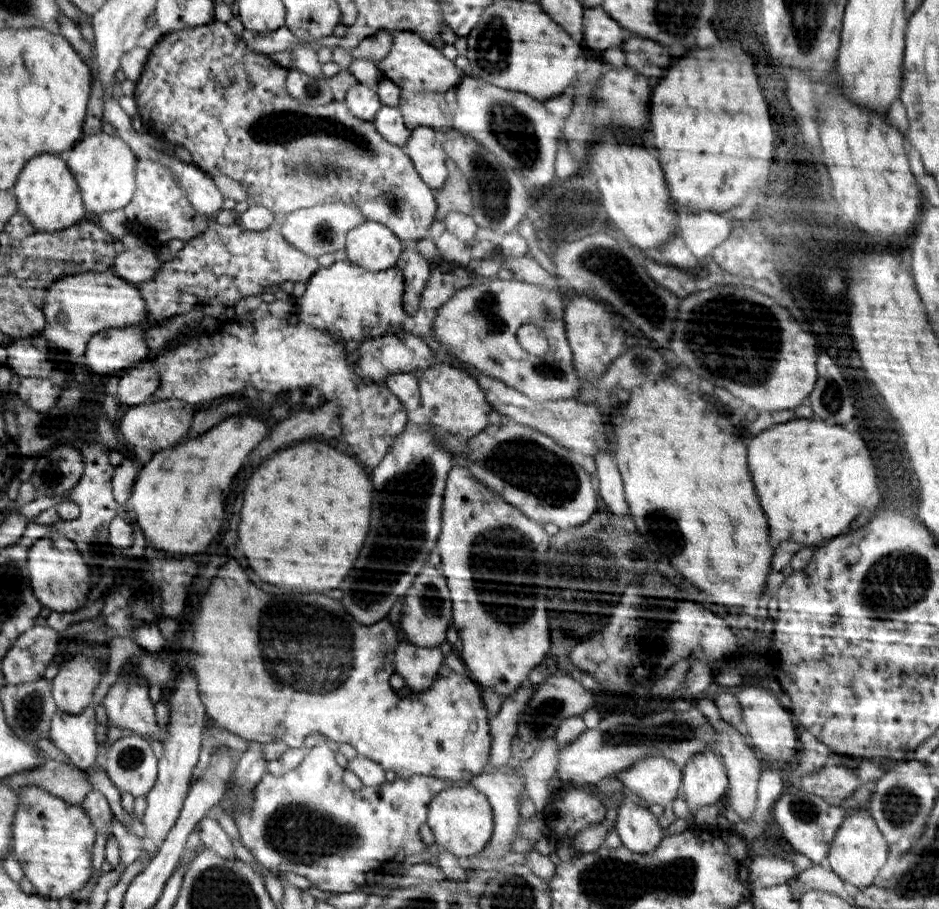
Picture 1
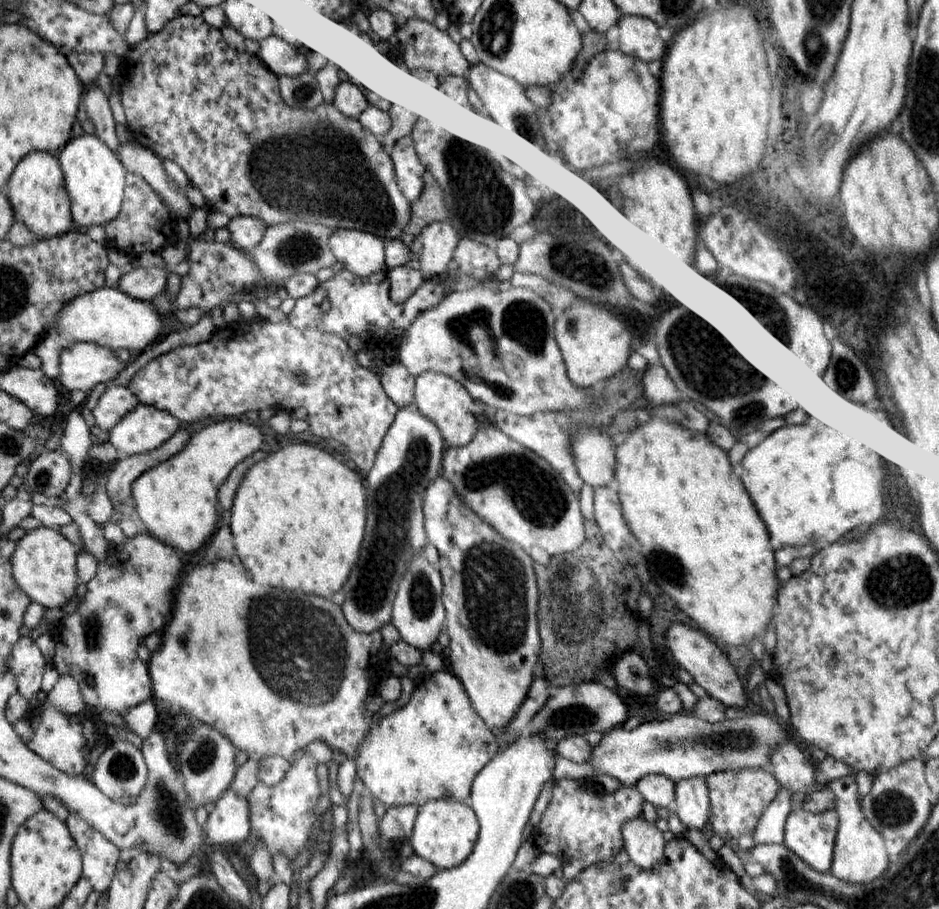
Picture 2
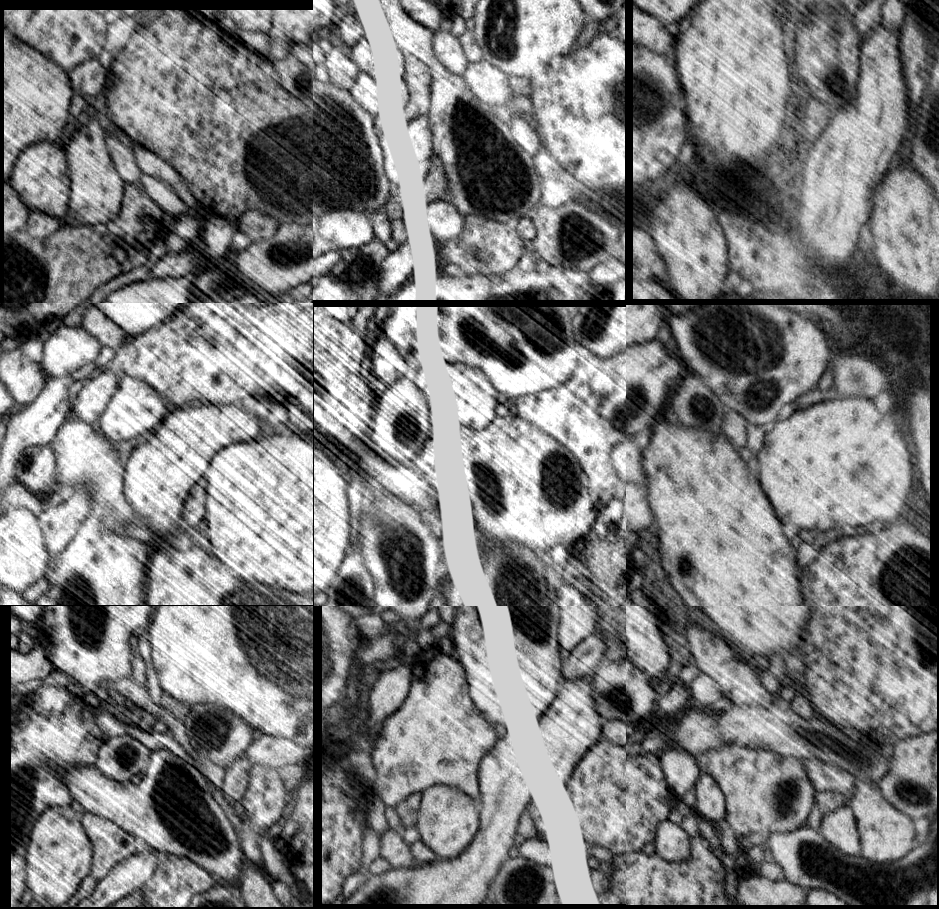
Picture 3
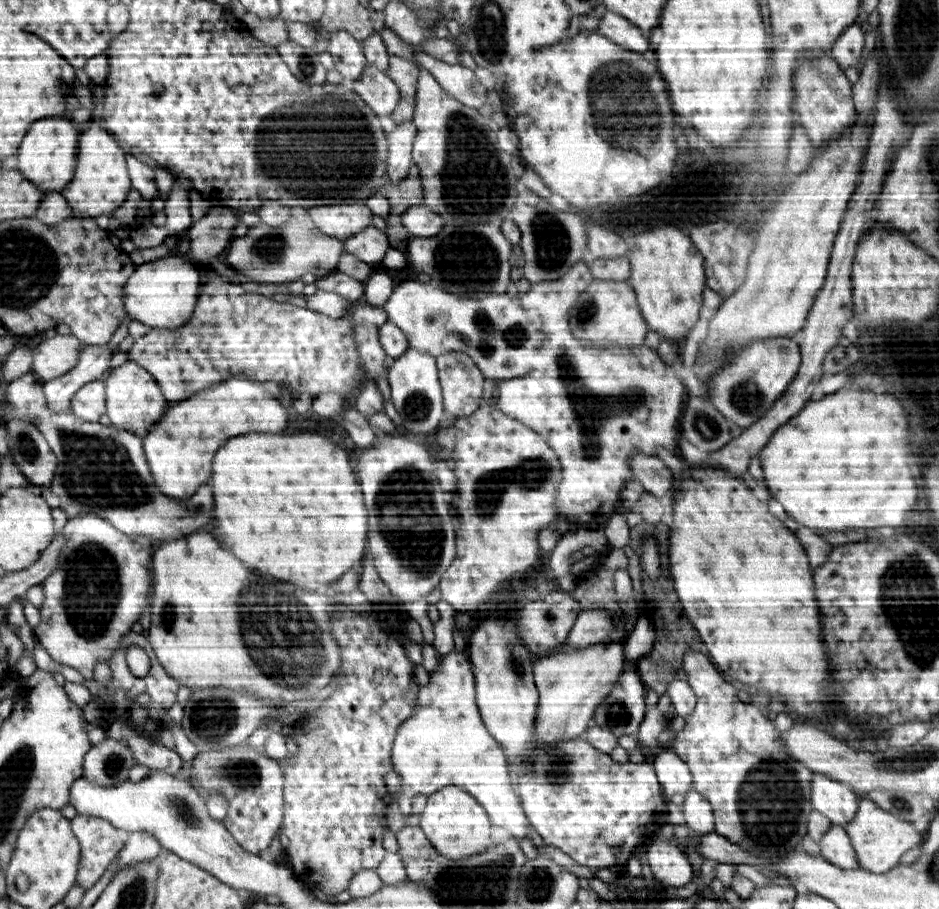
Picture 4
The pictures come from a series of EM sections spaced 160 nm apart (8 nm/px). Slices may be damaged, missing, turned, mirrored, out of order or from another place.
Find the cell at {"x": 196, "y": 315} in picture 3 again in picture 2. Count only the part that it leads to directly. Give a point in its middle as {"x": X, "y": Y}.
{"x": 247, "y": 367}

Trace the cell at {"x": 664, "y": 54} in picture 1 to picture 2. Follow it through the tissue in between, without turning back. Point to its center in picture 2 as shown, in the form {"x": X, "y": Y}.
{"x": 638, "y": 36}

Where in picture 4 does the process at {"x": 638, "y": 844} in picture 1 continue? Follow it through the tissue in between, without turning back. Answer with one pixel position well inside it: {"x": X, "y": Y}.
{"x": 672, "y": 869}

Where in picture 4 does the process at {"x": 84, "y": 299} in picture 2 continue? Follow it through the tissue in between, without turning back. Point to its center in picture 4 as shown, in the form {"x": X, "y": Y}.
{"x": 161, "y": 295}

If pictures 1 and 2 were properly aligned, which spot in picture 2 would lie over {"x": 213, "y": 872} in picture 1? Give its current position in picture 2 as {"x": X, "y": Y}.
{"x": 203, "y": 885}

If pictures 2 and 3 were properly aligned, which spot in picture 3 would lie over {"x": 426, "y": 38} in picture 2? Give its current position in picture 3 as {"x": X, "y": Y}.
{"x": 429, "y": 43}

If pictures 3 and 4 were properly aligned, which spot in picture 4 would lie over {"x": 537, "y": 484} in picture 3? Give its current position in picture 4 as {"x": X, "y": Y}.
{"x": 527, "y": 483}

